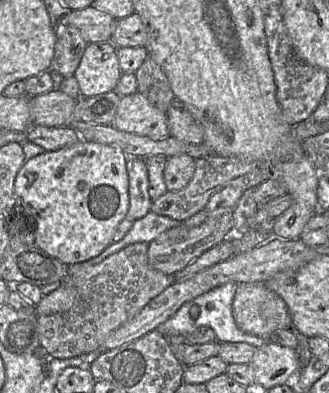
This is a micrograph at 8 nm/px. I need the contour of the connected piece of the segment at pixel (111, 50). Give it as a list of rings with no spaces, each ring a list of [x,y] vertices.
[[[110,41],[87,44],[73,74],[80,96],[91,97],[116,89],[122,74],[116,49]]]

